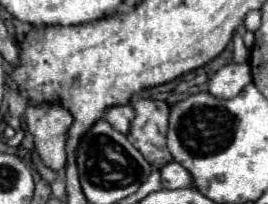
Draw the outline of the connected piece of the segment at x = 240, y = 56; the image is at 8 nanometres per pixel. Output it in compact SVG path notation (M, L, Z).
M234 35L234 63L246 63L248 61L248 47L244 45L240 35Z

